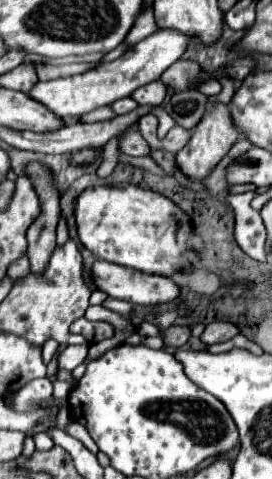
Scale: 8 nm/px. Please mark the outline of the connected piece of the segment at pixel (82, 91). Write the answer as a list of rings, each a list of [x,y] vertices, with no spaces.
[[[159,28],[157,32],[153,32],[145,40],[141,40],[137,46],[133,46],[129,52],[125,52],[121,58],[117,58],[109,64],[103,64],[95,70],[89,70],[85,74],[57,78],[57,80],[49,80],[49,82],[37,82],[33,86],[33,90],[29,92],[29,96],[33,100],[45,104],[49,110],[53,110],[55,114],[59,114],[63,118],[83,116],[95,108],[115,102],[117,98],[131,96],[139,86],[145,86],[147,82],[159,80],[161,72],[183,56],[189,40],[191,40],[191,36],[187,36],[179,30]]]

